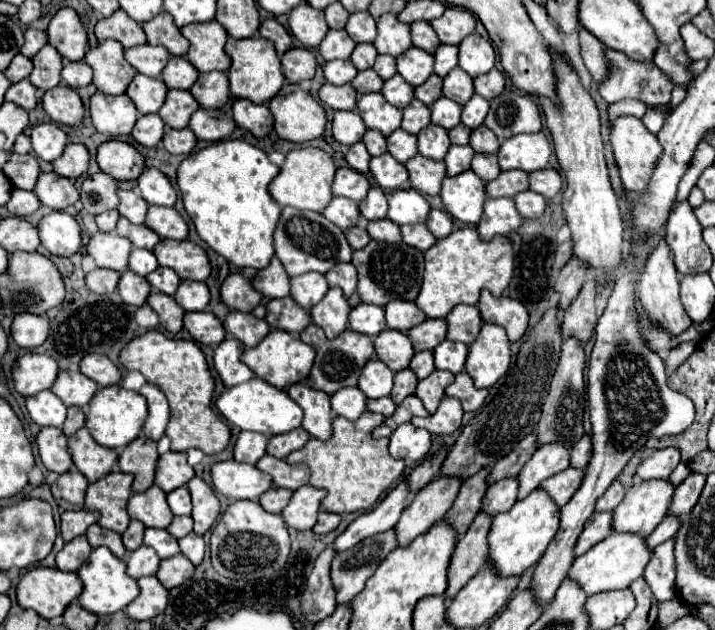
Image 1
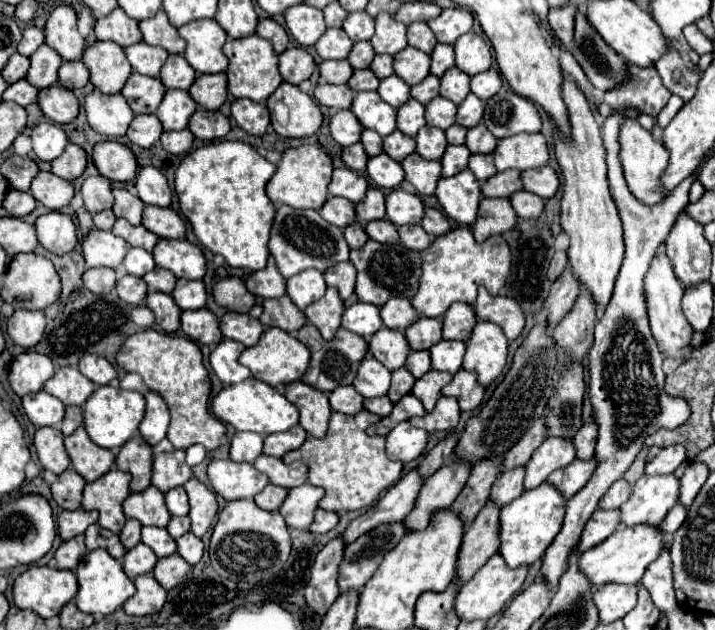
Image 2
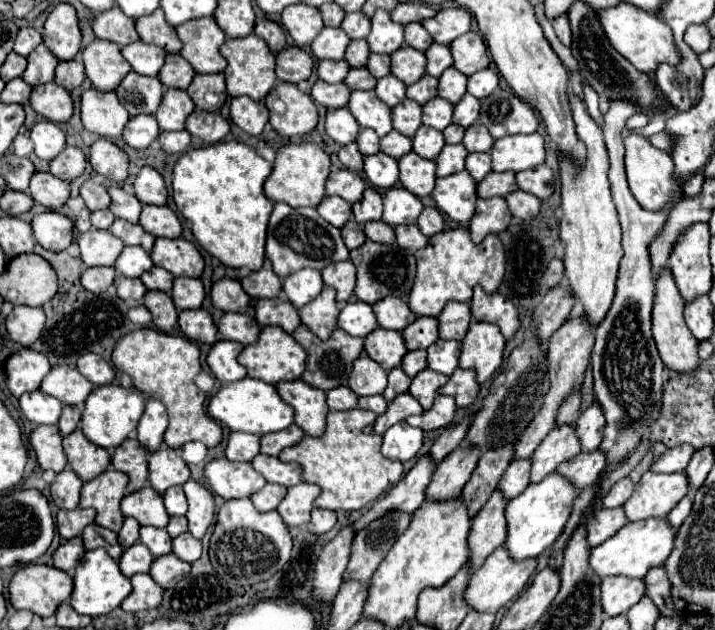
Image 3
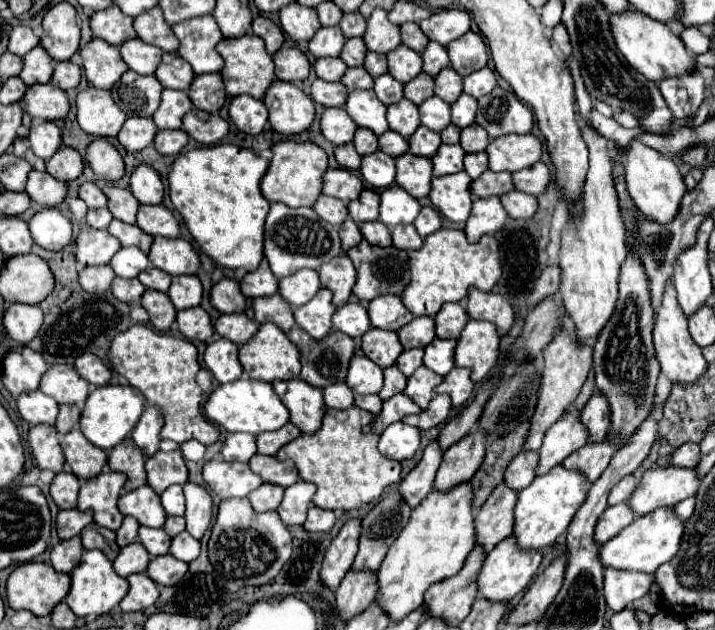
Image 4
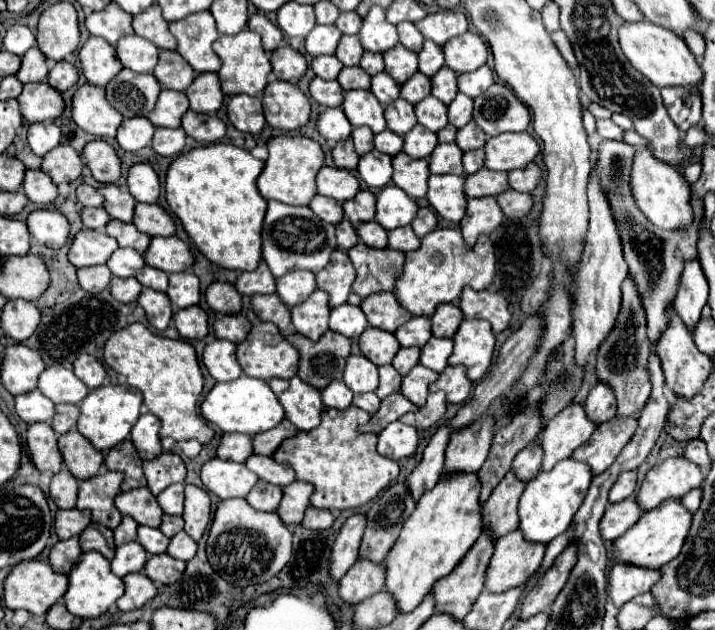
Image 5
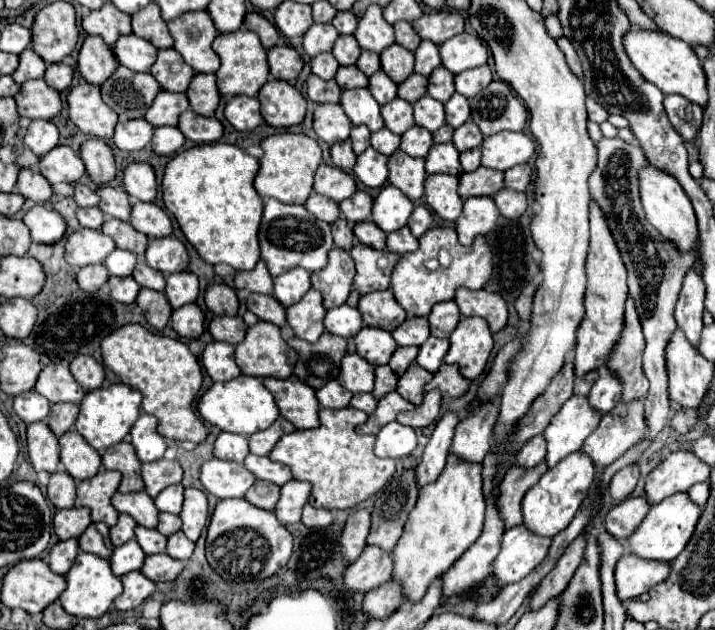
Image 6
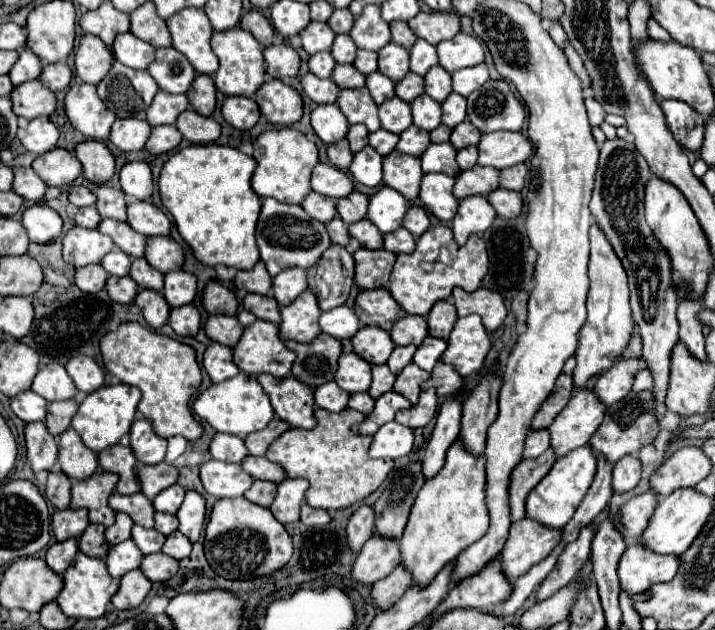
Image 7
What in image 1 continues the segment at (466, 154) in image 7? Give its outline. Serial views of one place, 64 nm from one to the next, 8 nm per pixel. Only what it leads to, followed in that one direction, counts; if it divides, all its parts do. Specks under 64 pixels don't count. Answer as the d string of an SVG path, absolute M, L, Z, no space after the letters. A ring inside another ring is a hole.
M474 154L474 158L472 158L472 170L484 182L494 180L500 174L500 168L496 164L496 154Z

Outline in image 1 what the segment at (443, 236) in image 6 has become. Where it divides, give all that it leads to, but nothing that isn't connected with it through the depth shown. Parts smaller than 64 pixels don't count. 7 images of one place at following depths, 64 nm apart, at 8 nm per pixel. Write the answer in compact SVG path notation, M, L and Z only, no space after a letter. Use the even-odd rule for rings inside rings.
M458 228L450 236L440 238L424 252L424 260L426 270L416 306L428 318L446 318L456 304L476 304L482 288L488 288L492 296L500 296L514 272L514 252L510 240L496 236L490 242L482 242L474 228Z

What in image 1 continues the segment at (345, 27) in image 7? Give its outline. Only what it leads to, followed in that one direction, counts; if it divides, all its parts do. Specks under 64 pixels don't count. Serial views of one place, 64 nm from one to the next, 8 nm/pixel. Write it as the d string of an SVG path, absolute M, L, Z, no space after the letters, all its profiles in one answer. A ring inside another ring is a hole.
M354 12L346 22L346 32L354 42L372 42L376 38L376 20L368 12Z

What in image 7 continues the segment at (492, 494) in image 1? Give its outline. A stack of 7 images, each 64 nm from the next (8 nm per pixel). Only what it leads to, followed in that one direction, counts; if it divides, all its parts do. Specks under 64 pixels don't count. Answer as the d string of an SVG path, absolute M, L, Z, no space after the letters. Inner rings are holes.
M548 428L532 430L532 432L528 434L528 438L526 438L524 458L536 458L536 456L540 456L548 446L550 446L550 432L548 432Z

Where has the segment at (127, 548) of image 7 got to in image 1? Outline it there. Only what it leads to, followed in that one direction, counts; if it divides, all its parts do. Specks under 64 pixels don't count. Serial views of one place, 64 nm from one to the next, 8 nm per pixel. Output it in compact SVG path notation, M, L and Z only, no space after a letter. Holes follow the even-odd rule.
M142 544L134 552L130 552L126 564L128 564L128 568L126 568L128 576L142 578L142 576L152 576L158 570L160 558L158 558L158 554L150 546Z

